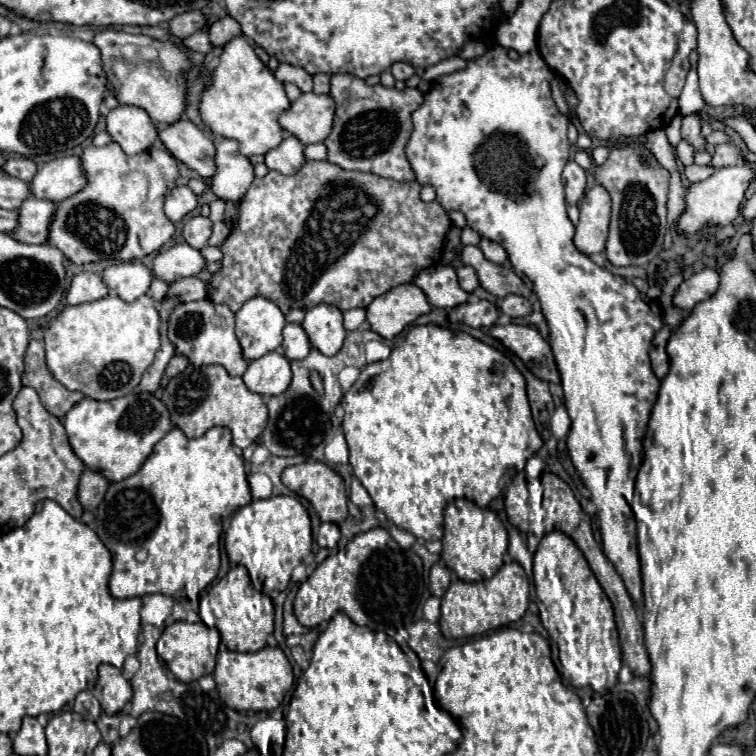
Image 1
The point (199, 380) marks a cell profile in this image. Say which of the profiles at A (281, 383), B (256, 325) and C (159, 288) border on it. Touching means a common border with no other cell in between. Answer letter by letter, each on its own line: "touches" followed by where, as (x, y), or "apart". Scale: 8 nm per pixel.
A: touches (251, 390)
B: apart
C: apart

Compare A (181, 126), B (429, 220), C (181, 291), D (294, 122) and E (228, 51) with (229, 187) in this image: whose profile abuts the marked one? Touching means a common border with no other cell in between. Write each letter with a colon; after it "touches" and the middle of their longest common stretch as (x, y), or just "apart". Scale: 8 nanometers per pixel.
A: touches (213, 160)
B: touches (246, 190)
C: apart
D: apart
E: touches (237, 144)

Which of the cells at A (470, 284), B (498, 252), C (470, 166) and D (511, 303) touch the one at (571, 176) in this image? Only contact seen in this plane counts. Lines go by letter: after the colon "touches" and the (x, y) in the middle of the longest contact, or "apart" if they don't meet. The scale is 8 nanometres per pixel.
A: apart
B: apart
C: touches (563, 183)
D: apart

